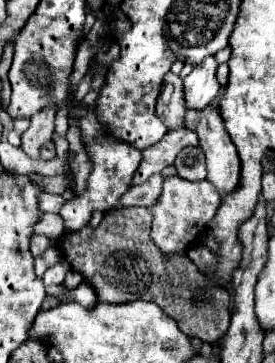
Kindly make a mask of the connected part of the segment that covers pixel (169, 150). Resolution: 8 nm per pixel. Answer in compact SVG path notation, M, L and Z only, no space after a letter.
M180 128L166 132L166 136L156 146L142 152L140 168L134 174L134 184L144 184L152 174L162 172L166 166L174 164L176 154L186 146L198 146L198 138L192 130Z

